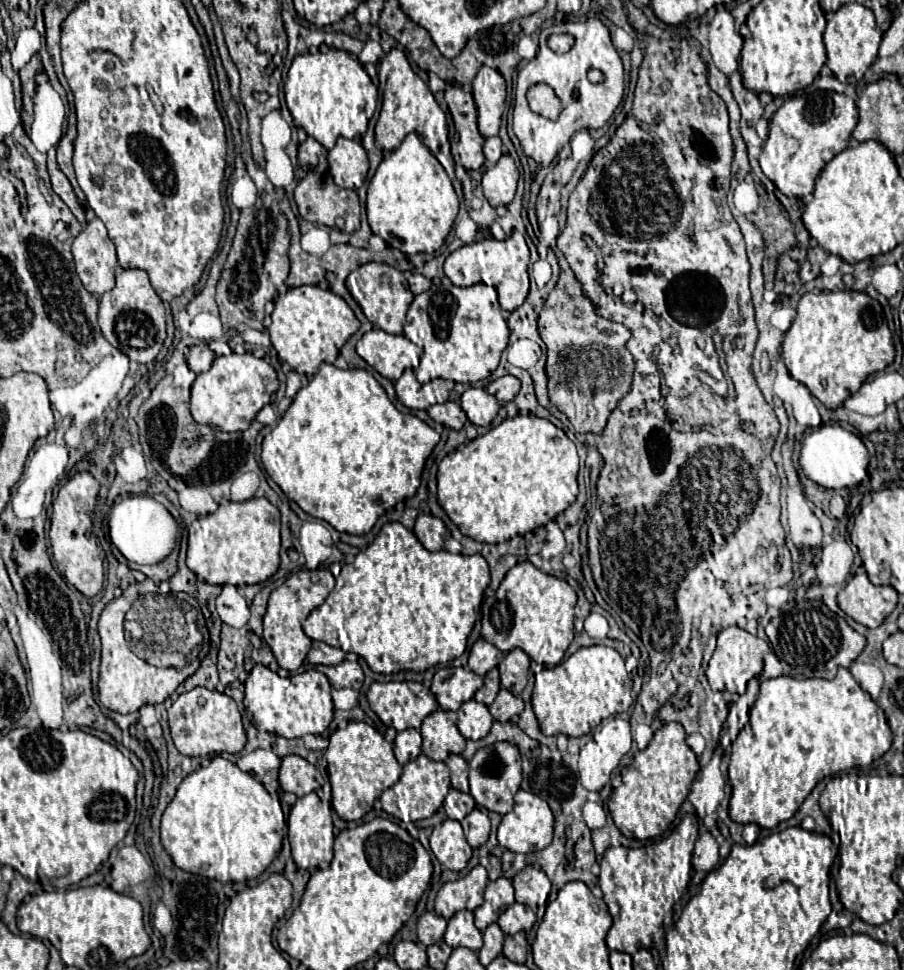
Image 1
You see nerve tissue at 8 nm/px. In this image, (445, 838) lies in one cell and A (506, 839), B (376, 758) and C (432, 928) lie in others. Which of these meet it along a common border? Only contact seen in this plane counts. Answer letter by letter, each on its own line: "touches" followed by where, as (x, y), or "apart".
A: apart
B: apart
C: apart

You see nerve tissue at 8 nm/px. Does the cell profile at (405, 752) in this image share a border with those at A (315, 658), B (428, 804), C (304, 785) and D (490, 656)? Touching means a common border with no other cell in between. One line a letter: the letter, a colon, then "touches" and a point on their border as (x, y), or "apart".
A: apart
B: touches (412, 760)
C: apart
D: apart

